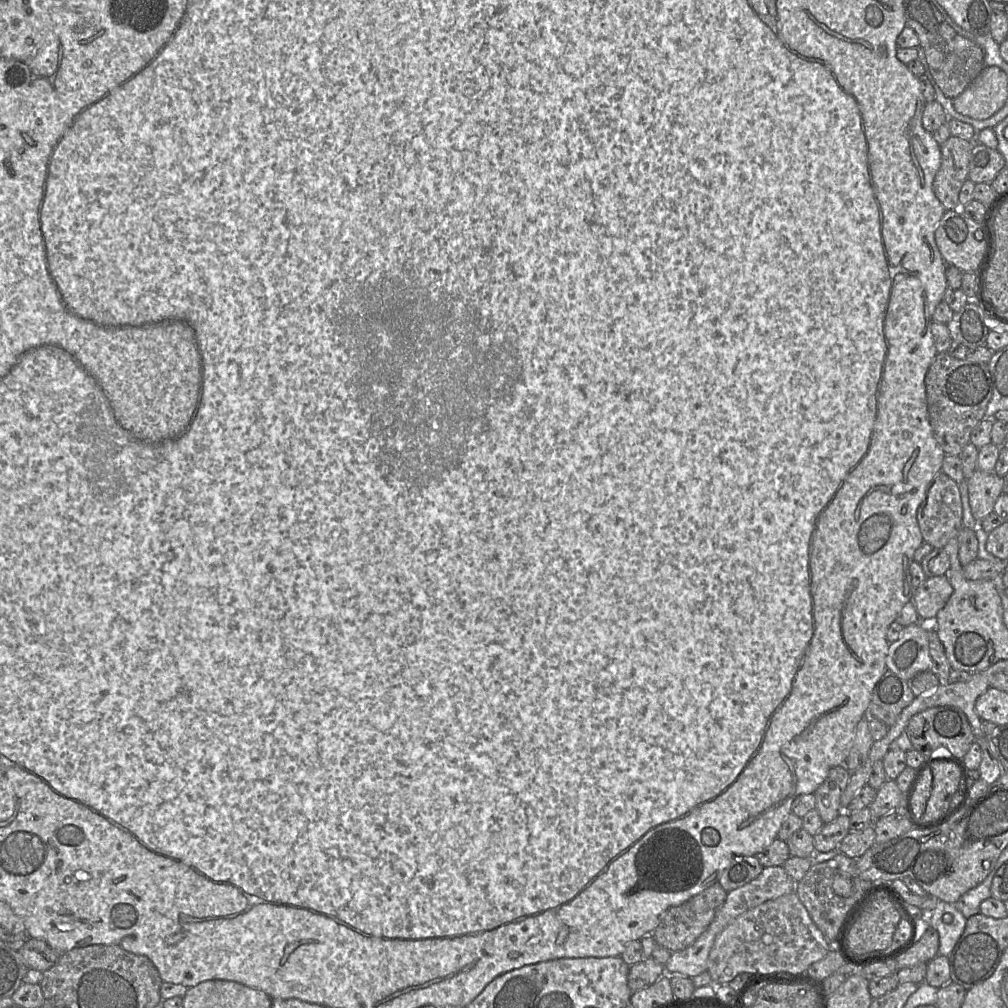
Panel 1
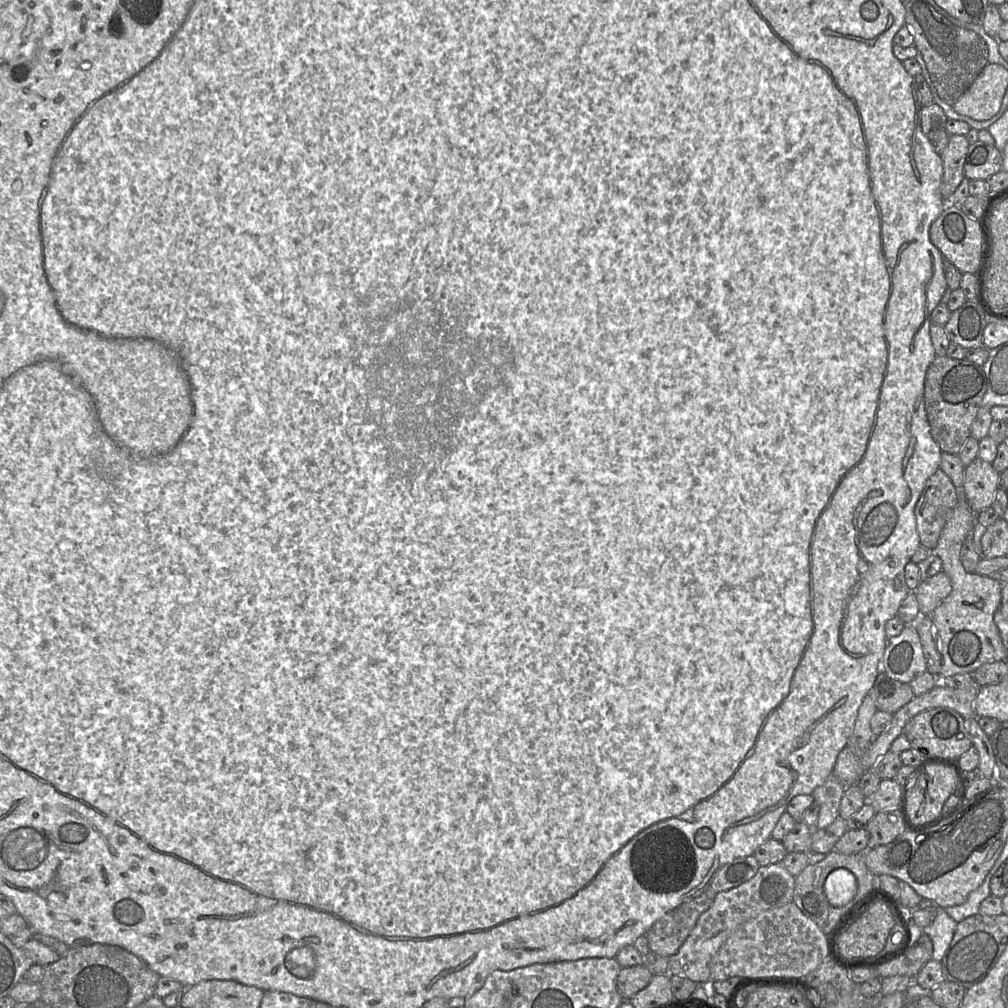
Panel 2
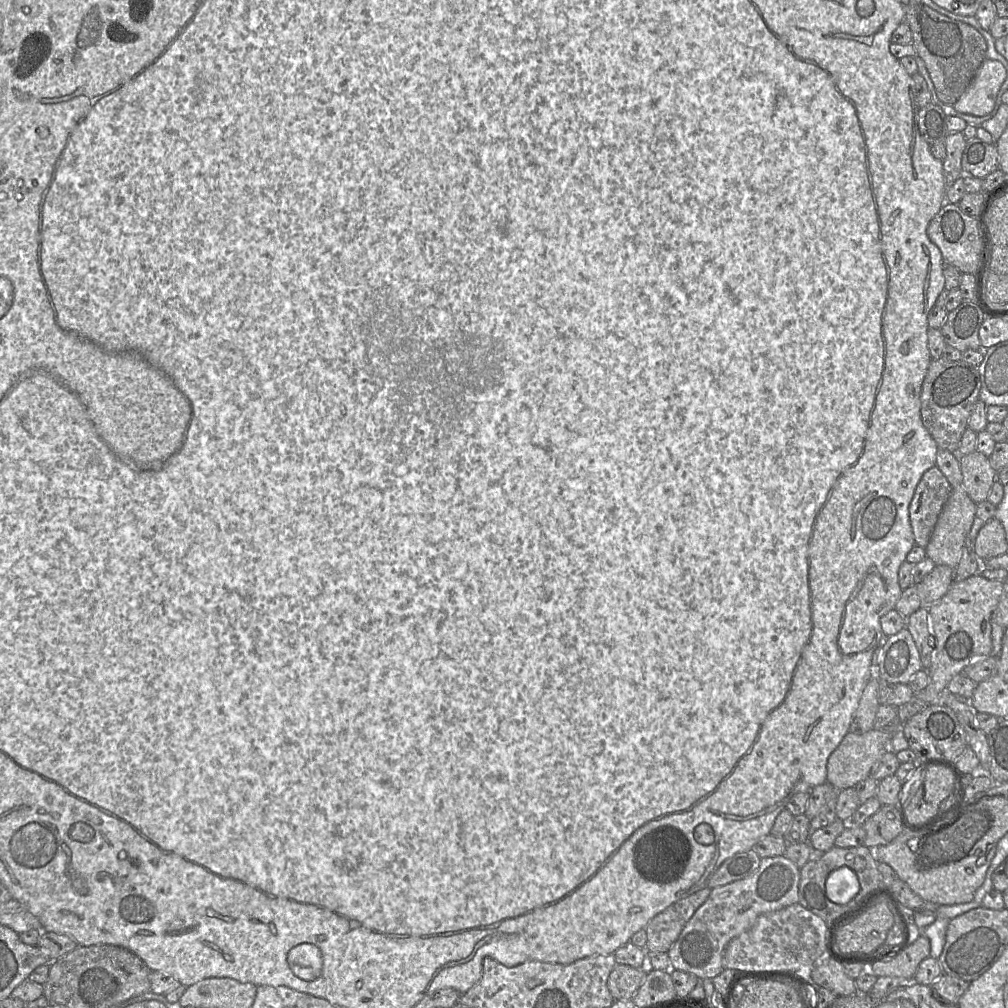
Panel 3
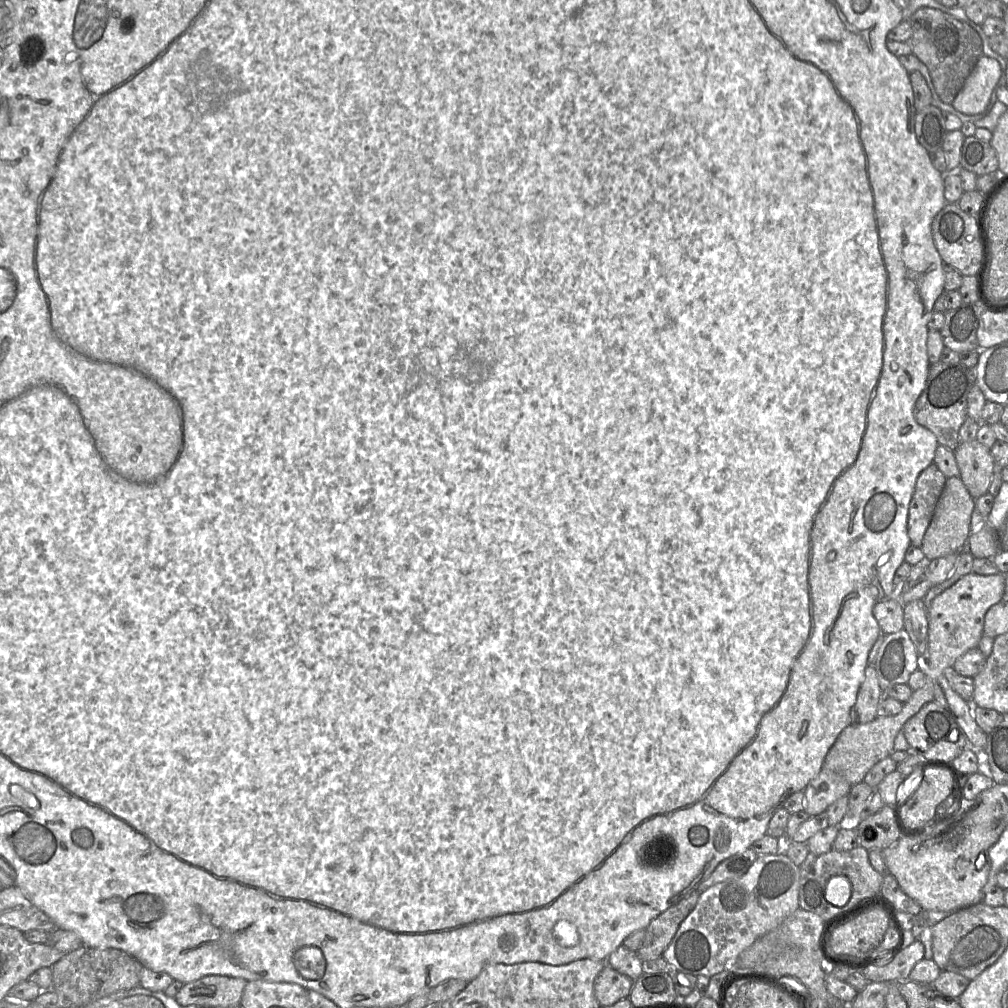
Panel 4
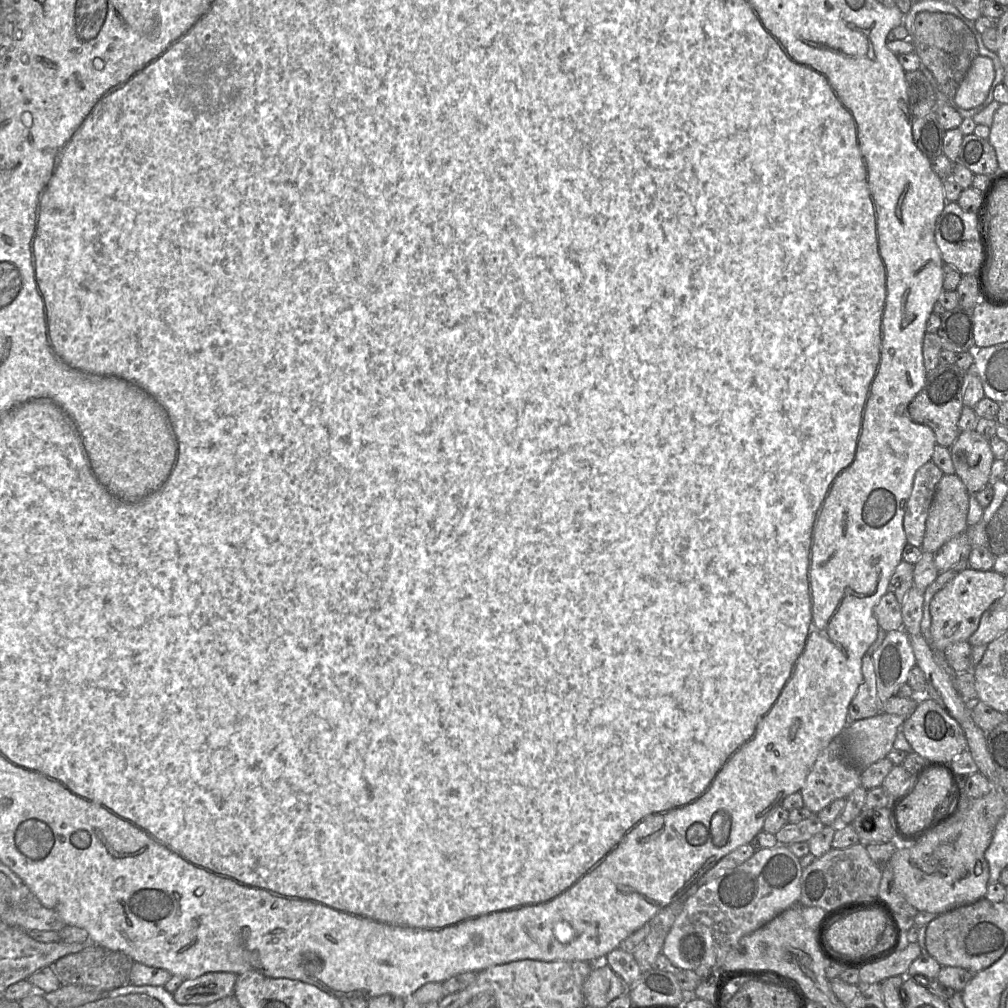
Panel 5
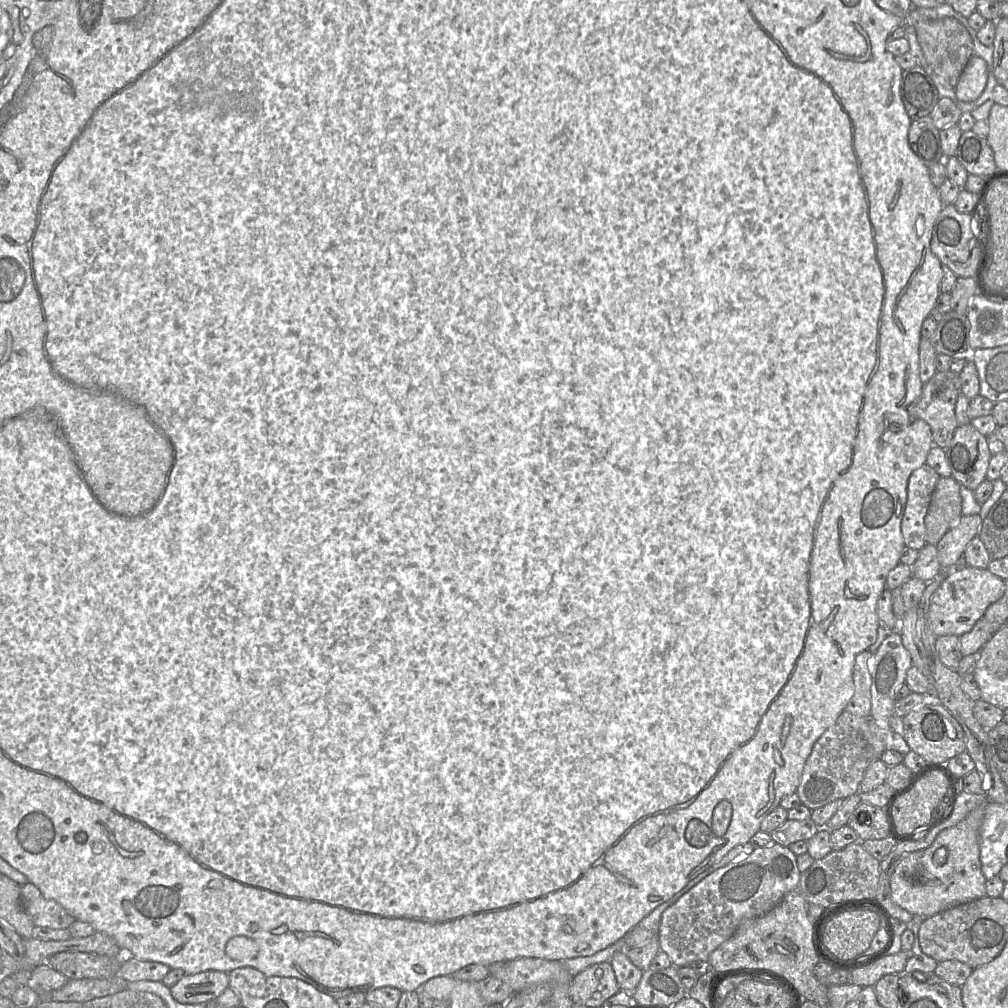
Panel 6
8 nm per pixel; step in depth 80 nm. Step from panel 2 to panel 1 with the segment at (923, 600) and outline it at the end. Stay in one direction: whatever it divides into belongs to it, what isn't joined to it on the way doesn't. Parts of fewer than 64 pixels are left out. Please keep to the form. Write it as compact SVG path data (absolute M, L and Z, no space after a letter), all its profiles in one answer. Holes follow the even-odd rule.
M945 575L927 578L913 590L913 603L922 623L930 623L945 606L953 588Z

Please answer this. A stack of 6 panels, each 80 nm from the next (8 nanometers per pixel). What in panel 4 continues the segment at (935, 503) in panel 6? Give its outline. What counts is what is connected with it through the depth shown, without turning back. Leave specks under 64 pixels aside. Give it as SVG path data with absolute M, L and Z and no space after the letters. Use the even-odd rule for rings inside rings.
M947 478L920 546L927 561L949 554L958 554L966 549L966 543L971 534L971 516L974 509L975 499L970 495L961 478Z

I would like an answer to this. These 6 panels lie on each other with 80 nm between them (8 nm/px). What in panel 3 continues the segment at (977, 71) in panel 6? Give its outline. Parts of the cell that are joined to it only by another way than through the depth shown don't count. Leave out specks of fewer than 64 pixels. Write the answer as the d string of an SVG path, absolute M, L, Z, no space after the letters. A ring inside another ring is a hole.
M986 59L953 108L972 116L984 116L990 113L995 106L997 94L1005 77L1006 70L1002 63Z

